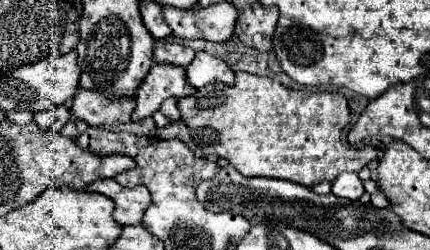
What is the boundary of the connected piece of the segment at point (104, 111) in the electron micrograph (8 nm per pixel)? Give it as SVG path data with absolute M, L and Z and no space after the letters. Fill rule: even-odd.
M80 89L70 105L70 113L74 119L86 121L92 127L108 127L112 131L127 131L140 136L155 137L157 127L152 117L132 121L130 115L134 111L136 101L116 99L100 95L100 91L84 91Z

